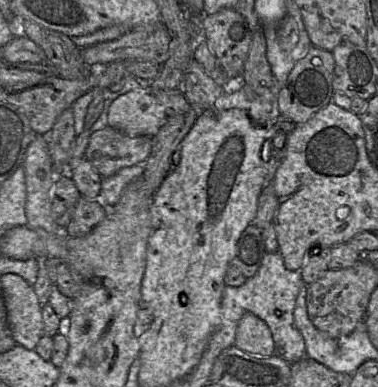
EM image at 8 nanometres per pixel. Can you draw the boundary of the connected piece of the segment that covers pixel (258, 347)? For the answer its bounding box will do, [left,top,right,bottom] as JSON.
[235,313,276,357]

